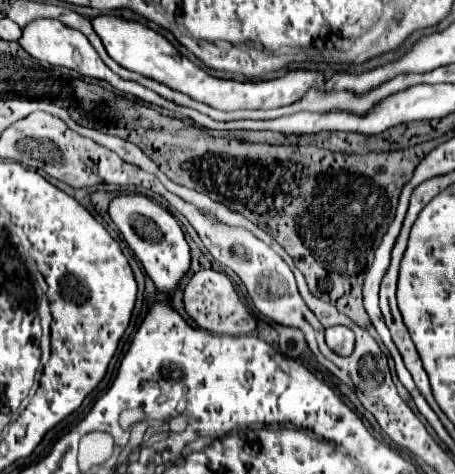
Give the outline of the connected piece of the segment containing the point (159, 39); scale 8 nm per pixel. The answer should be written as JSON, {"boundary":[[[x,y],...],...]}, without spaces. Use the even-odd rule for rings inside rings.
{"boundary":[[[97,16],[93,20],[93,28],[99,34],[99,38],[103,40],[107,54],[123,68],[133,70],[145,78],[151,78],[171,90],[187,94],[193,100],[203,102],[217,110],[227,110],[227,112],[243,110],[243,108],[269,110],[269,108],[293,104],[293,102],[301,100],[307,94],[307,90],[313,86],[315,80],[309,74],[317,74],[317,72],[307,72],[307,70],[295,70],[295,72],[287,72],[285,76],[281,76],[277,80],[269,80],[269,82],[219,80],[219,78],[213,78],[209,74],[209,70],[195,66],[191,60],[181,56],[177,52],[177,48],[173,44],[169,44],[161,34],[157,34],[155,30],[151,30],[139,22],[131,22],[131,20],[123,20],[123,18],[115,18],[115,16]]]}

